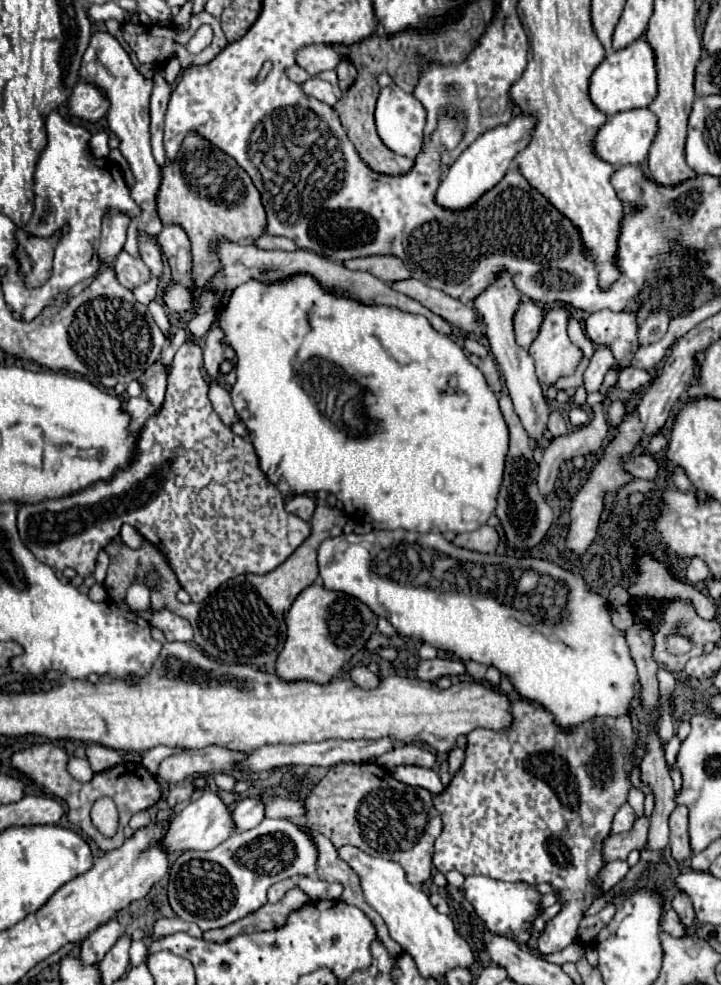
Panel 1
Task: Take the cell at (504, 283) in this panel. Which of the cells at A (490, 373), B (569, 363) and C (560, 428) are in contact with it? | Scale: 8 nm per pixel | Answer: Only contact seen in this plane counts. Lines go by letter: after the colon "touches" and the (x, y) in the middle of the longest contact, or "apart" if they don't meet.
A: touches (498, 370)
B: touches (534, 369)
C: touches (548, 418)

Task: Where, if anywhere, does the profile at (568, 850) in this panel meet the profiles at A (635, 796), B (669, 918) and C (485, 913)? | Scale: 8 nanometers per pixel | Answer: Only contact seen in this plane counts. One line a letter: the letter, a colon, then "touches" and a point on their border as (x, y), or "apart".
A: touches (627, 793)
B: apart
C: touches (499, 879)

